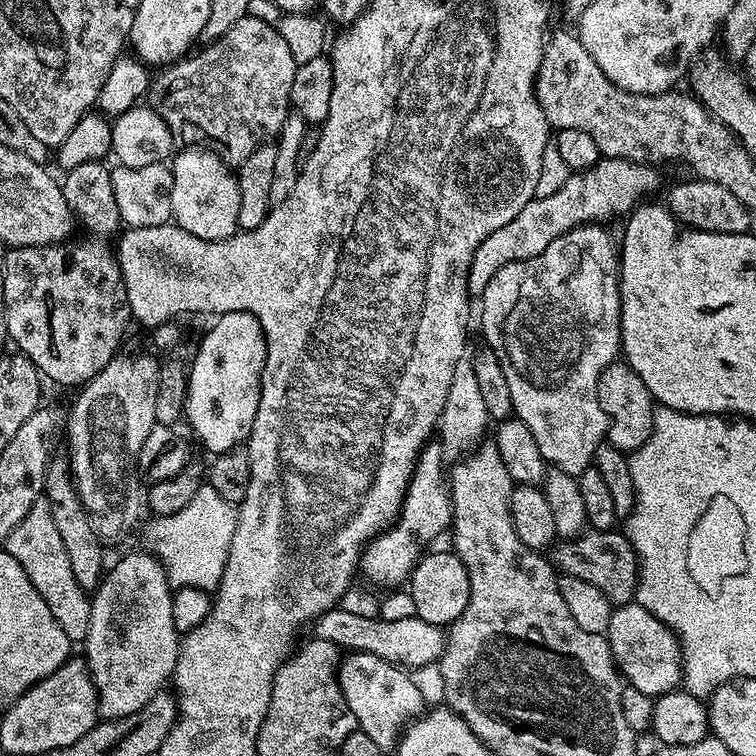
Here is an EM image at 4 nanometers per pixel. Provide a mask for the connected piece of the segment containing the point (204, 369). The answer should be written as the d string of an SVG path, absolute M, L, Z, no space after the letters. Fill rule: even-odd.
M237 311L226 312L215 317L216 325L205 334L200 340L200 349L196 352L196 357L193 358L192 364L188 368L188 393L186 394L186 402L184 403L183 419L188 420L188 424L192 427L192 432L212 451L212 454L228 452L229 449L241 445L247 441L248 435L252 432L254 426L254 418L258 418L258 402L262 394L262 378L264 377L264 367L266 366L266 338L264 331L260 325L259 318L252 311Z

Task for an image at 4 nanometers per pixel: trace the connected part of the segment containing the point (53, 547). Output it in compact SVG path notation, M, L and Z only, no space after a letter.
M41 498L30 506L26 518L14 526L6 541L6 550L14 557L34 582L34 588L42 598L46 598L46 606L66 630L66 638L73 642L82 642L90 630L90 610L92 602L89 593L74 576L74 569L70 566L70 557L66 554L66 545L62 542L62 534L58 532L58 525L54 522L52 506L47 499Z

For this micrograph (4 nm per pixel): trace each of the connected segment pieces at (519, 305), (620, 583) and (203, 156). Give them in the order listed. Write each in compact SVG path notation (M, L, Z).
M599 223L579 224L569 232L561 234L554 242L542 250L540 254L534 254L525 260L514 260L508 265L502 266L489 280L484 288L482 299L484 309L480 312L480 324L484 327L484 336L489 345L495 346L504 362L506 370L506 382L510 382L510 398L512 399L512 411L530 426L530 432L534 434L534 442L538 442L538 450L551 465L559 466L575 477L585 472L593 463L593 456L598 446L605 443L608 434L608 415L602 410L602 402L598 402L598 382L602 370L617 359L621 351L620 342L620 262L618 259L617 241L612 241L612 236Z
M588 530L583 534L561 543L554 560L570 576L591 580L594 586L606 594L613 605L631 601L636 595L636 582L640 575L640 562L634 546L620 530Z
M180 148L171 157L172 214L175 223L195 236L204 240L226 240L238 228L240 181L237 173L224 165L225 157L208 148Z

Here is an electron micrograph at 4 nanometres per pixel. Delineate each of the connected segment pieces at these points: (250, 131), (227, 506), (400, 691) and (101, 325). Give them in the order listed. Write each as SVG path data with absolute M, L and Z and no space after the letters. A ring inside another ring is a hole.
M250 15L238 18L226 34L203 46L200 53L197 51L167 65L157 80L155 77L154 88L160 91L158 108L171 129L193 128L198 135L213 140L208 141L213 145L221 144L216 146L226 148L227 155L241 165L254 154L257 146L279 134L288 120L297 64L279 27Z
M202 486L182 506L169 516L156 516L148 528L152 539L151 551L164 565L168 583L176 588L194 586L215 590L226 570L226 560L230 554L230 544L234 542L237 505L231 504L211 486Z
M349 651L347 655L339 661L338 679L359 729L370 734L380 748L395 749L402 729L425 707L426 701L401 665L373 652Z
M73 239L71 242L61 242L59 244L43 244L42 246L26 246L24 248L12 248L9 251L9 256L4 260L4 296L2 296L2 303L6 306L6 318L8 322L8 338L9 341L14 345L17 344L19 351L23 353L23 355L28 356L34 363L37 368L40 369L41 373L45 377L48 376L53 380L56 384L76 384L75 386L83 386L88 383L88 381L94 379L97 374L100 373L103 368L112 361L112 359L117 356L117 354L121 351L120 343L124 340L124 331L127 330L128 324L130 325L130 321L132 320L132 311L130 310L130 306L128 305L128 291L126 290L126 286L124 285L124 279L122 278L122 270L120 269L119 263L116 258L116 253L113 251L111 247L107 248L106 245L103 244L100 240L76 240Z

